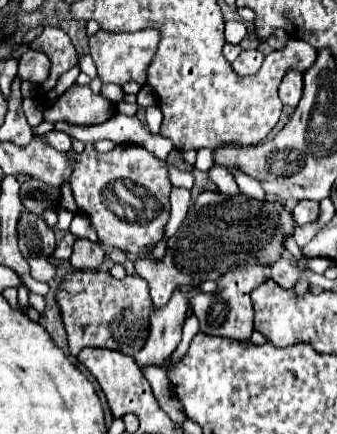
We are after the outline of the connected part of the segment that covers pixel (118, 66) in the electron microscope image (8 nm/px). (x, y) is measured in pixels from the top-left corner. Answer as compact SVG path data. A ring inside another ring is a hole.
M100 29L90 37L90 55L94 59L102 83L124 85L128 81L134 81L138 85L146 85L148 67L158 51L158 43L160 43L160 33L156 29L142 29L134 33L108 33Z

